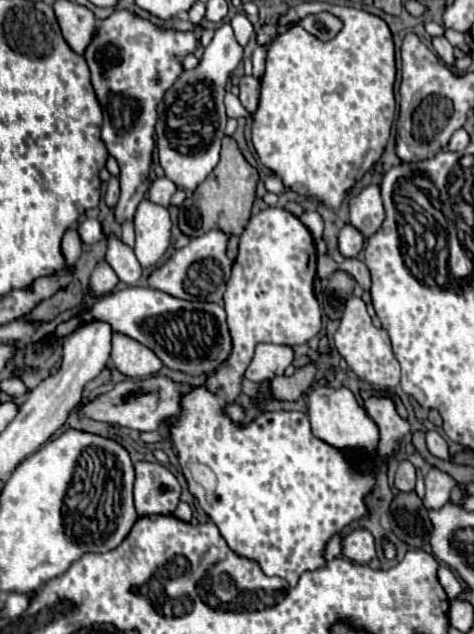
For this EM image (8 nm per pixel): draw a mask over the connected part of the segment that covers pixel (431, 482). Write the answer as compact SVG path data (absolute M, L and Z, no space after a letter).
M433 468L427 476L425 476L425 508L441 508L443 504L449 502L449 494L451 494L451 488L455 486L455 480Z

